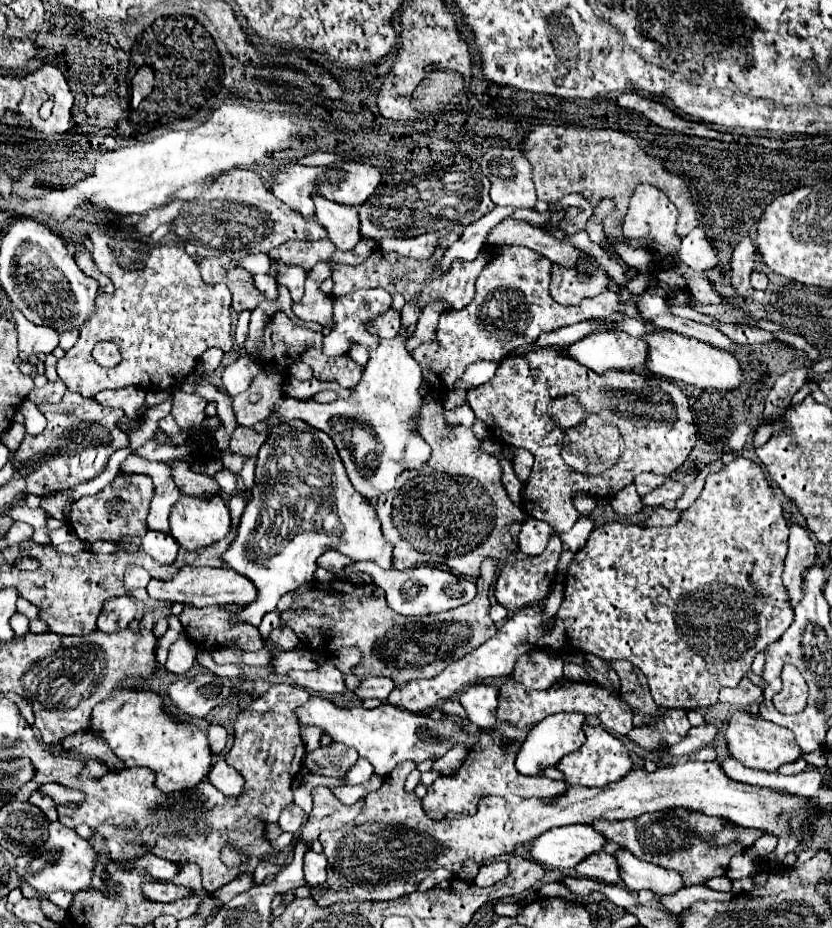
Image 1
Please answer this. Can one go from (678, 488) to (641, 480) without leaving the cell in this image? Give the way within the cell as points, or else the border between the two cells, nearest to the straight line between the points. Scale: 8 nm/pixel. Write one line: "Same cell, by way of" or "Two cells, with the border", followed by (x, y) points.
Two cells, with the border (641, 498), (654, 491), (654, 489), (658, 489), (667, 478)

